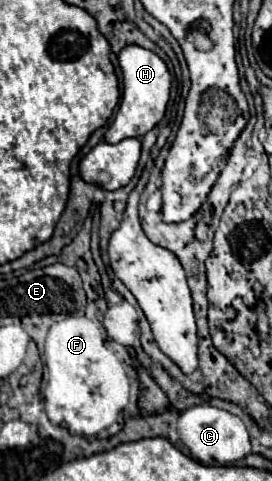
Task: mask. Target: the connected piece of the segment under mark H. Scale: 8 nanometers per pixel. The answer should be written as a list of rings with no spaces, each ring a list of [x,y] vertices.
[[[126,45],[118,53],[118,63],[122,69],[122,99],[114,121],[110,123],[104,139],[108,143],[118,143],[128,137],[142,137],[164,117],[166,103],[170,99],[170,73],[166,63],[152,51],[140,45]]]

